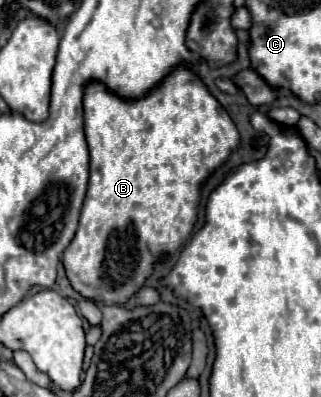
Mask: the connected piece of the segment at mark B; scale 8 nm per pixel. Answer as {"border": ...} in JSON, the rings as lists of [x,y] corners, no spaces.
{"border":[[[178,64],[158,86],[154,86],[146,96],[142,98],[122,98],[118,94],[114,94],[112,90],[108,90],[102,82],[98,80],[90,80],[84,86],[84,132],[86,132],[86,142],[90,148],[90,184],[88,184],[88,192],[86,192],[86,200],[82,206],[82,214],[80,214],[80,226],[78,232],[74,234],[72,242],[68,244],[68,248],[64,250],[62,262],[66,268],[66,276],[70,280],[70,284],[74,286],[74,290],[78,290],[84,298],[102,302],[102,304],[122,304],[126,302],[136,290],[140,290],[144,286],[144,280],[150,276],[152,266],[158,258],[162,258],[164,254],[172,254],[180,248],[180,244],[184,244],[184,240],[190,236],[192,226],[196,222],[196,214],[198,214],[198,202],[200,202],[200,186],[202,182],[222,164],[226,162],[226,158],[230,156],[230,152],[234,148],[238,148],[238,130],[232,122],[232,118],[228,116],[228,112],[222,108],[222,104],[208,92],[206,84],[200,80],[198,72],[194,72],[192,68],[188,68],[186,64]]]}

